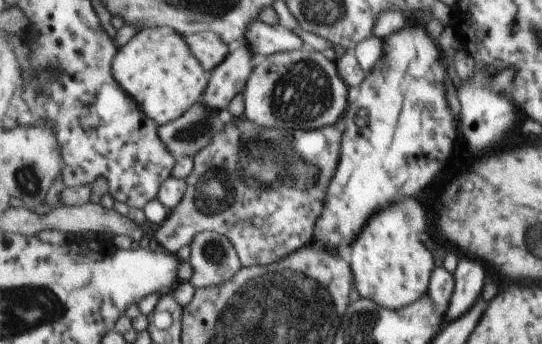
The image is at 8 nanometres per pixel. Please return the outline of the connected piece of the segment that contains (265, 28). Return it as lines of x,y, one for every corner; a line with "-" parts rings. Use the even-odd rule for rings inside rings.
253,20
248,27
247,43
257,55
270,56
279,52
301,50
306,47
303,39
294,31
279,24

